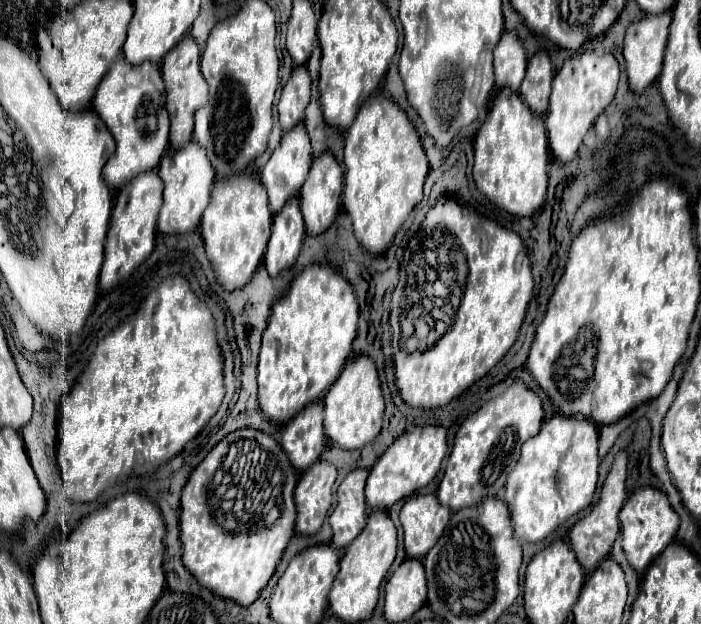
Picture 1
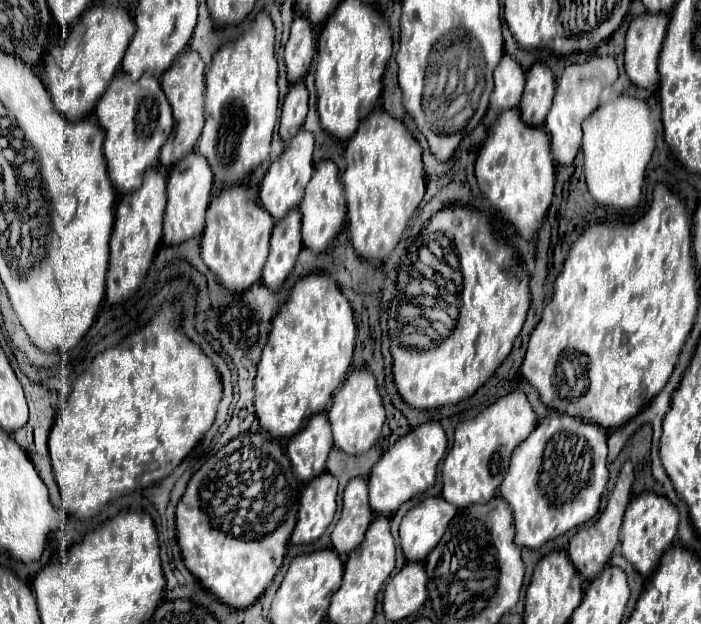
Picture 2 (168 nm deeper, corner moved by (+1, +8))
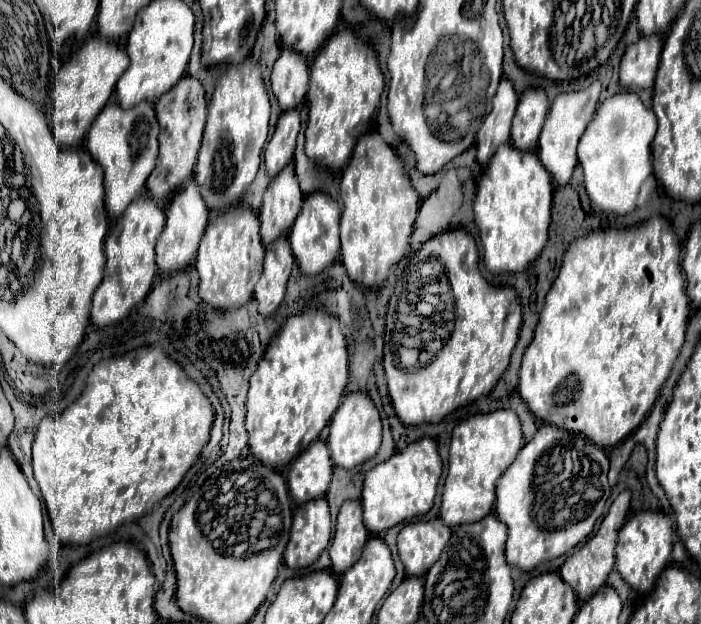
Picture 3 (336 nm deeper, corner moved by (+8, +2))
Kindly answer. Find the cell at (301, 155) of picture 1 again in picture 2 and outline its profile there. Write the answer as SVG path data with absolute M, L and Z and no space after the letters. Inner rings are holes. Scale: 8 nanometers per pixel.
M301 130L295 136L295 140L291 140L291 144L285 146L283 154L271 164L269 172L265 174L265 178L259 186L259 200L265 206L265 210L273 216L273 220L283 220L289 210L293 210L301 204L303 194L305 194L305 186L313 174L313 160L311 160L313 148L315 148L313 136L305 130Z

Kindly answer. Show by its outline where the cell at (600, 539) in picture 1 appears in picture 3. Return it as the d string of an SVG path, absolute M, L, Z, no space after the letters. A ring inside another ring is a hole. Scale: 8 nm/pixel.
M624 490L616 496L616 500L612 502L606 518L602 520L600 524L600 530L578 550L574 552L572 556L568 556L560 568L560 576L564 578L564 582L576 592L576 596L580 600L586 600L590 598L600 586L606 584L606 578L610 574L610 570L614 568L614 546L616 546L616 536L618 536L618 530L620 526L626 522L626 516L628 516L628 508L630 508L630 492Z

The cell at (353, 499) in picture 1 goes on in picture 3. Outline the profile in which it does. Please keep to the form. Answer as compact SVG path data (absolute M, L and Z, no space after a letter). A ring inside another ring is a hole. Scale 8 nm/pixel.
M346 500L338 512L336 532L330 544L332 572L344 574L362 554L362 546L368 540L368 530L362 522L362 502Z

